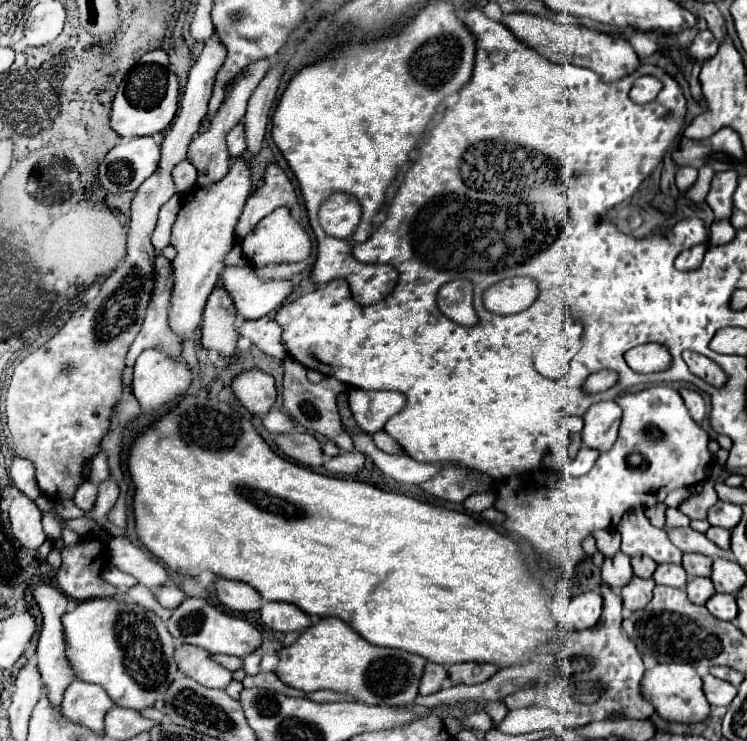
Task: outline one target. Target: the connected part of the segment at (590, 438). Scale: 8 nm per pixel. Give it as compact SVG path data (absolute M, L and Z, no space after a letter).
M596 402L582 416L584 428L580 432L582 446L598 452L608 450L618 434L620 408L614 402Z

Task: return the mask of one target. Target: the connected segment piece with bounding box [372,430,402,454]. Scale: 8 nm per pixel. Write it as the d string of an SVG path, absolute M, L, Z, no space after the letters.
M384 430L376 432L372 438L374 438L374 444L376 444L380 450L388 452L388 454L400 454L400 452L402 452L402 450L400 450L400 444L398 444L392 436L388 436Z

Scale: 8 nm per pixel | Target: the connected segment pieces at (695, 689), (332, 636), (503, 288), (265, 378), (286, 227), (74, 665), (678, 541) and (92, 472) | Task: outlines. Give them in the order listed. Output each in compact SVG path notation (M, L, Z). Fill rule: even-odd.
M656 664L644 676L644 696L650 698L656 712L670 722L698 722L710 712L710 704L702 692L702 680L696 668L688 664Z
M316 618L310 628L306 628L292 646L284 646L278 652L278 666L274 674L288 686L314 692L314 690L332 690L348 694L364 704L382 704L382 706L406 706L412 704L418 696L418 682L426 666L426 658L416 654L380 648L356 634L340 618Z
M514 276L490 286L484 292L484 306L494 314L526 310L538 298L538 284L528 276Z
M260 368L242 370L232 378L232 392L252 414L266 414L276 400L274 378Z
M280 206L272 214L264 216L256 224L256 228L242 240L240 246L242 246L244 254L246 254L246 258L250 258L250 262L254 266L264 266L264 264L272 264L272 262L302 262L312 252L310 236L294 220L294 216L290 214L290 210L286 206Z
M114 598L80 602L72 612L64 614L62 624L66 658L76 678L102 686L120 708L136 712L152 708L178 672L174 638L156 614L138 604L118 602Z
M666 528L668 538L674 546L678 546L682 552L700 552L706 556L724 556L730 558L728 550L720 550L716 544L708 542L708 538L696 530L688 528Z
M100 452L97 454L86 466L86 476L90 478L91 482L100 483L109 474L108 460L106 454Z

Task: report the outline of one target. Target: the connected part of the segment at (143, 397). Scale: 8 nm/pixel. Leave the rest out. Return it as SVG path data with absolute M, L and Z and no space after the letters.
M144 350L134 366L134 380L132 380L132 392L136 400L140 402L140 408L144 414L164 414L166 406L174 402L176 398L184 396L190 388L192 372L184 362L172 362L164 354L158 354L158 350Z

